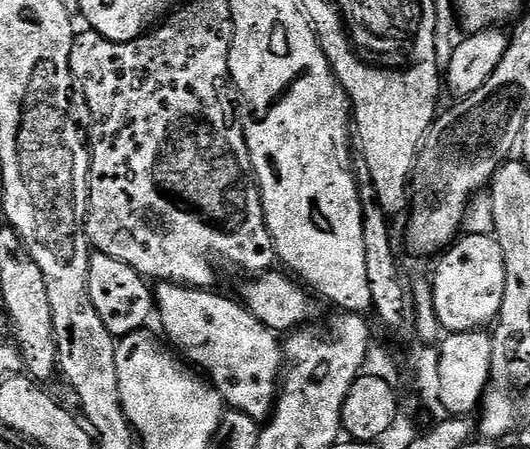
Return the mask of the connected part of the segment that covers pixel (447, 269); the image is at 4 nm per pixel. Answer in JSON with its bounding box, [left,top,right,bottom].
[431,232,505,334]

